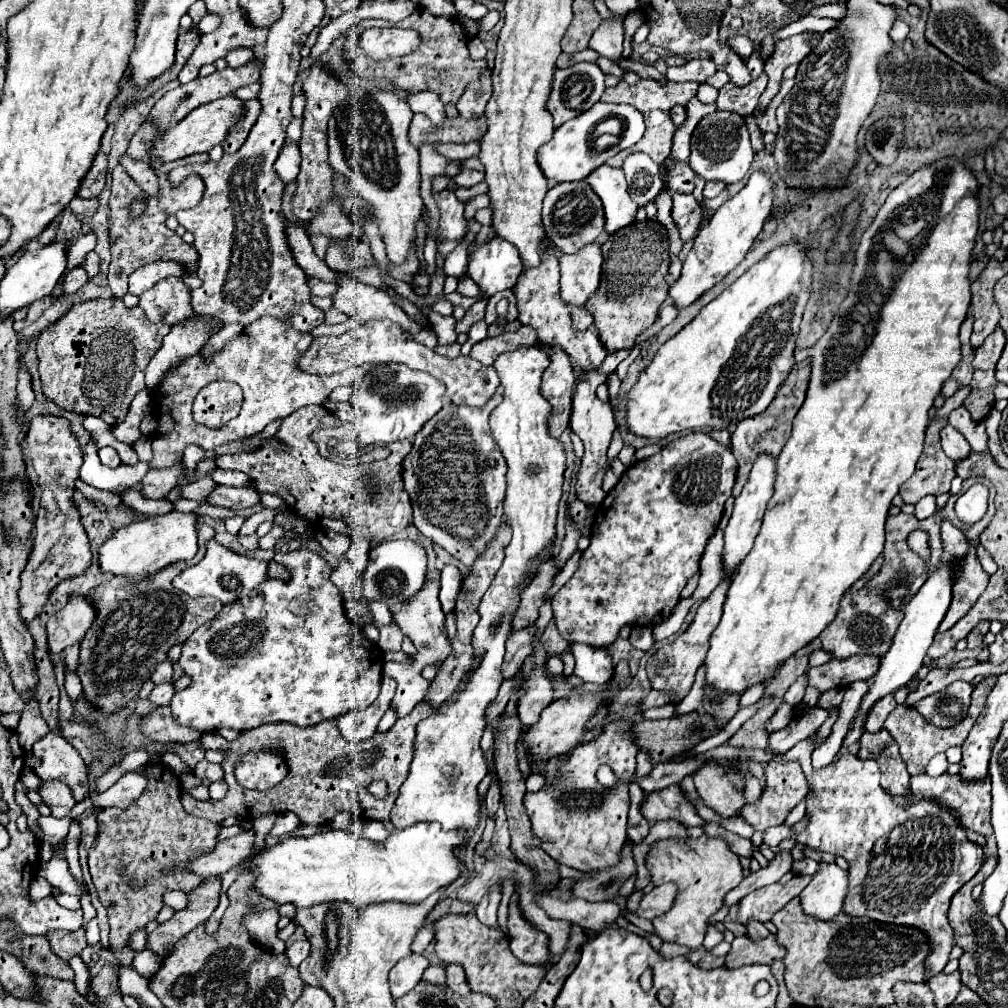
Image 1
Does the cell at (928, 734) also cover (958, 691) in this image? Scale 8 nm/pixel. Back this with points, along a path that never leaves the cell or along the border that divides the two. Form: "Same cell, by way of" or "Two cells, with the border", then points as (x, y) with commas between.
Two cells, with the border (915, 707), (931, 724), (941, 728), (950, 728), (966, 718), (974, 687)

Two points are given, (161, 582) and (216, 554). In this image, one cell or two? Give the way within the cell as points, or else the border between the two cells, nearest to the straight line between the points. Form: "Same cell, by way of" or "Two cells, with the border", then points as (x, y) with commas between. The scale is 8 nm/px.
Two cells, with the border (215, 539), (207, 544), (205, 557), (198, 564), (185, 568), (173, 580), (173, 586), (193, 598), (213, 597), (224, 605)

